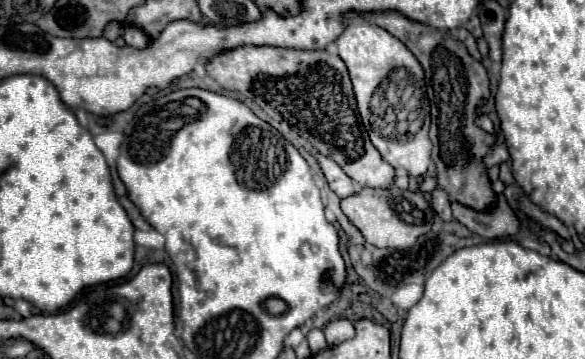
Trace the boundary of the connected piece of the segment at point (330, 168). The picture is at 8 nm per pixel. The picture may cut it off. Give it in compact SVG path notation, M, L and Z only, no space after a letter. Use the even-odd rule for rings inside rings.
M318 155L318 161L320 161L320 167L328 179L328 185L330 189L340 197L340 199L346 199L346 197L352 197L356 193L360 193L360 185L354 185L354 181L350 181L350 177L346 177L346 173L342 173L340 165L330 161L328 157L324 155Z

